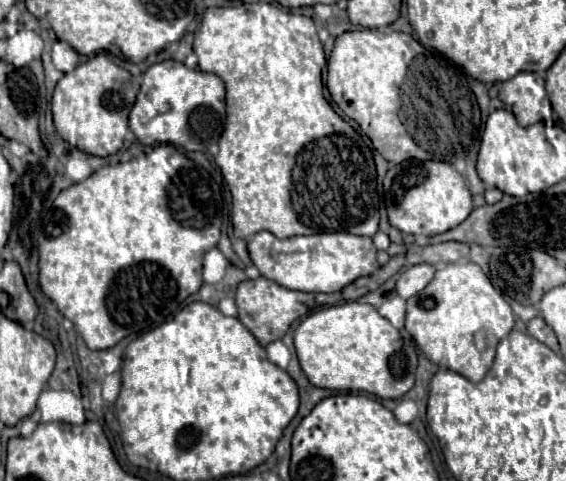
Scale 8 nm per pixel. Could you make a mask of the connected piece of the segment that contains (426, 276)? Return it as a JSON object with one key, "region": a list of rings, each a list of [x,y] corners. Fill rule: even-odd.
{"region":[[[419,263],[419,265],[413,265],[413,267],[407,267],[399,281],[397,281],[397,293],[399,297],[403,299],[409,299],[413,295],[417,295],[421,289],[427,287],[427,283],[433,279],[437,267],[429,265],[429,263]]]}

